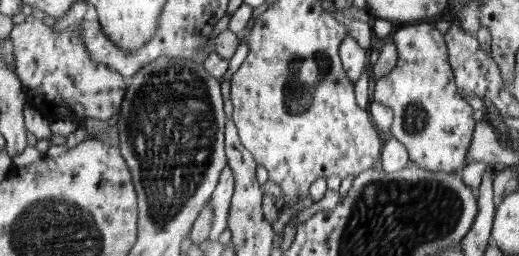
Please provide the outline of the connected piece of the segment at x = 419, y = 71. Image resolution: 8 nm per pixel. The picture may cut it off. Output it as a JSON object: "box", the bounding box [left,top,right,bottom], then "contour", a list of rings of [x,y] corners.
{"box":[370,23,474,173],"contour":[[[421,23],[397,30],[392,38],[398,50],[396,67],[387,76],[372,83],[370,99],[389,106],[394,113],[390,132],[392,136],[406,145],[409,157],[415,166],[430,169],[432,172],[456,173],[468,164],[466,157],[474,134],[472,106],[464,102],[454,83],[454,72],[448,62],[448,52],[444,35],[434,24]]]}

